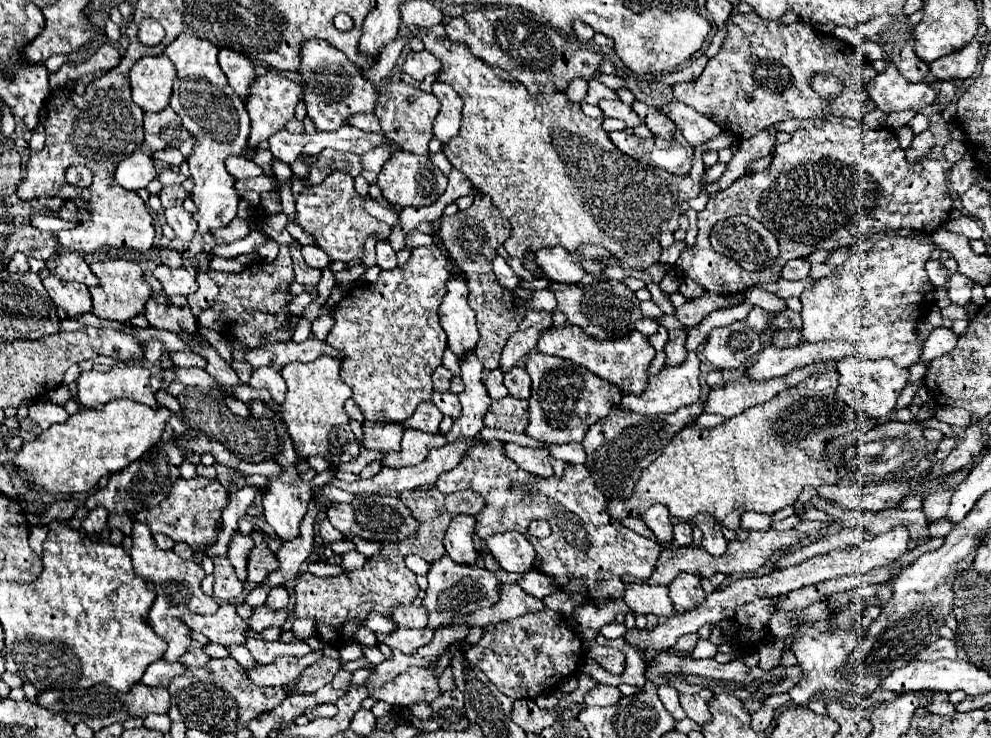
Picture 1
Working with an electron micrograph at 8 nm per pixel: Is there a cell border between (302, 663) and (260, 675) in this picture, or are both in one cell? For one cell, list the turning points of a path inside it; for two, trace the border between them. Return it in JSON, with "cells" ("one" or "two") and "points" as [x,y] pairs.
{"cells":"one","points":[[284,674]]}

